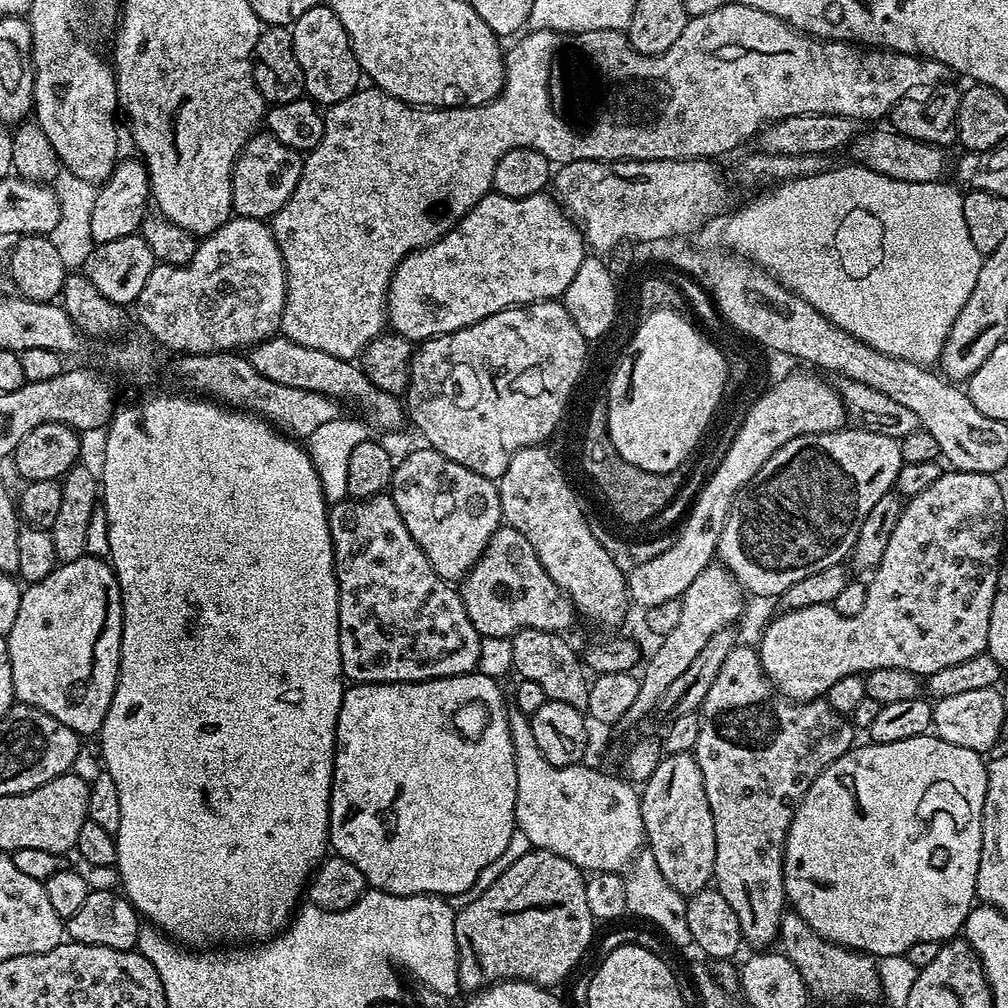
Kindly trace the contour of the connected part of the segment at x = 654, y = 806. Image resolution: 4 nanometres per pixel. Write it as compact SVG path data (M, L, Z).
M693 753L665 755L641 791L645 839L663 877L685 896L700 892L712 880L714 822L702 772Z

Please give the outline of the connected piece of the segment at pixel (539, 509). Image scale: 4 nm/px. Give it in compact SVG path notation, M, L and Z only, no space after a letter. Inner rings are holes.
M544 446L523 448L510 458L506 474L498 481L503 519L507 527L518 530L534 546L538 562L542 562L546 574L566 593L579 615L581 612L608 624L620 624L630 609L625 569L616 565L610 548L602 546L594 536L586 508L584 512L563 470L546 449Z

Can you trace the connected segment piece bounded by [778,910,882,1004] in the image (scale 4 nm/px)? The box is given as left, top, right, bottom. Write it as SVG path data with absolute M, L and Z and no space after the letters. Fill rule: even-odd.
M787 911L780 920L780 934L778 937L780 950L784 956L790 958L803 978L804 985L808 988L809 995L813 999L826 1002L844 1000L847 996L853 996L864 1004L872 1004L876 999L880 1000L881 986L877 976L877 969L870 966L869 961L863 955L852 954L849 960L840 960L836 964L837 945L822 939L820 935L805 922L796 912Z

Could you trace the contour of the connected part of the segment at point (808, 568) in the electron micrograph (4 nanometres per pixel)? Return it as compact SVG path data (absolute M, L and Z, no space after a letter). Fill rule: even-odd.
M845 426L834 432L807 432L805 436L790 438L790 442L774 450L762 470L731 497L728 520L716 546L719 563L749 597L772 598L779 598L794 582L802 582L802 578L810 578L810 574L818 574L826 570L826 566L843 565L849 559L866 514L874 510L878 498L893 491L904 464L899 440L865 432L859 426Z

